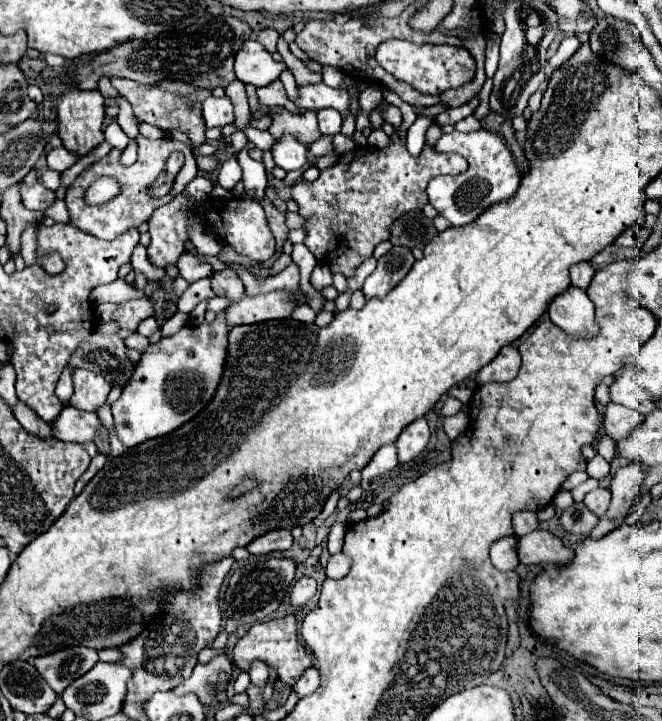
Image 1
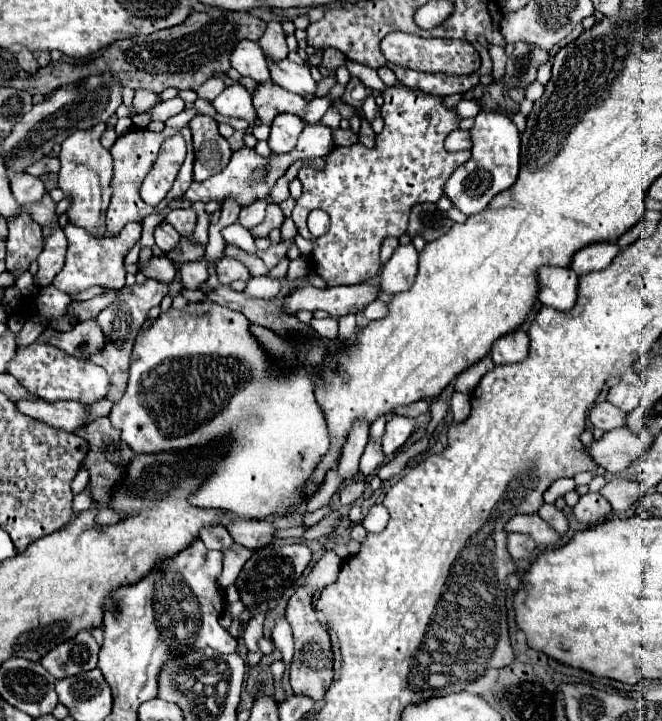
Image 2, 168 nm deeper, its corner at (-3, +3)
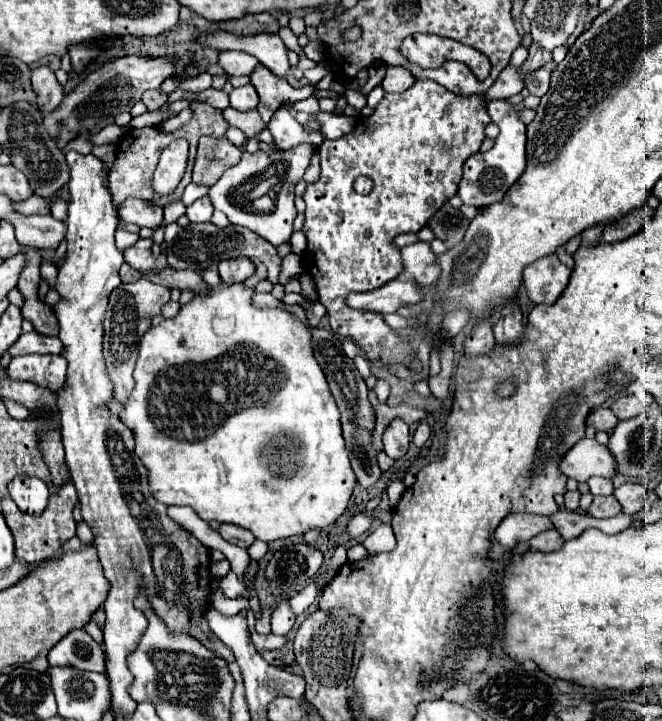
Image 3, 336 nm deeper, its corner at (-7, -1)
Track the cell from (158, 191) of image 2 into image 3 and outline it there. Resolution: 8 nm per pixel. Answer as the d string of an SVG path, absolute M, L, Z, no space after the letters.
M176 139L170 143L160 157L160 163L154 173L154 191L160 195L170 195L186 173L188 163L188 141Z

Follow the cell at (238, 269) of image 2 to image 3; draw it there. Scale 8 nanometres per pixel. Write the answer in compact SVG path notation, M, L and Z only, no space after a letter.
M248 257L220 261L220 277L222 277L222 283L226 283L226 285L244 283L254 273L254 269L256 267Z

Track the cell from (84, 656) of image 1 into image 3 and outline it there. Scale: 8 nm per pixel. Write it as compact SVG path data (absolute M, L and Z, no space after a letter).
M74 629L48 655L50 667L76 667L82 671L104 671L104 655L100 645L84 631Z

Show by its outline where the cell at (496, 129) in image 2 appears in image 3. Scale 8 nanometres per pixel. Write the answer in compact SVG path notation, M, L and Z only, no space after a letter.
M492 99L488 101L488 113L500 127L500 135L490 151L478 151L464 163L464 177L458 187L458 197L464 201L464 205L474 205L478 209L502 201L506 191L526 169L526 125L520 121L518 111L512 109L512 103L508 99Z

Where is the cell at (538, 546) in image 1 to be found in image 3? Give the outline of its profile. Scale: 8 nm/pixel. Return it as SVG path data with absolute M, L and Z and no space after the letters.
M512 513L498 525L498 529L494 531L494 539L504 547L514 549L520 541L528 541L534 535L552 527L554 525L548 517L532 513Z

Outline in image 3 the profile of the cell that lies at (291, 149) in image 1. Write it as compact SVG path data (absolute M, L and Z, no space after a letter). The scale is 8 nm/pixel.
M280 107L276 111L276 115L270 119L268 129L274 137L274 143L280 149L292 149L300 143L312 143L312 145L320 145L324 141L322 133L306 133L304 127L290 115L288 107Z

